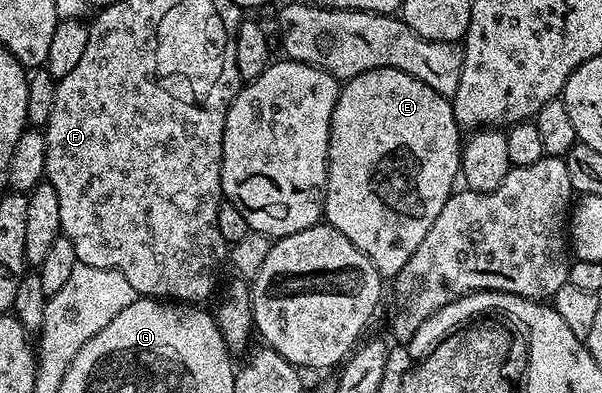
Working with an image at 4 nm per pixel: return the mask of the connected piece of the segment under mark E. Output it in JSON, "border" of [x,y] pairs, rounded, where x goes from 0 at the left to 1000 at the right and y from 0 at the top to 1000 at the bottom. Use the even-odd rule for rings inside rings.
{"border":[[[658,173],[613,178],[606,188],[593,188],[565,221],[550,303],[547,382],[543,384],[543,499],[537,509],[537,545],[542,567],[558,580],[566,595],[573,595],[573,606],[580,606],[580,616],[586,616],[586,626],[593,626],[593,636],[600,636],[600,646],[606,646],[613,656],[613,667],[620,667],[631,705],[656,705],[673,677],[673,667],[679,667],[679,656],[686,656],[693,626],[699,626],[706,595],[713,595],[713,575],[719,575],[719,565],[726,565],[726,545],[733,545],[733,524],[739,524],[743,506],[751,499],[752,481],[757,476],[757,471],[754,473],[756,458],[759,468],[766,448],[766,354],[762,356],[762,344],[766,344],[766,328],[752,290],[749,254],[726,239],[726,229],[719,229],[719,219],[706,219],[706,209],[699,209],[666,178]]]}

